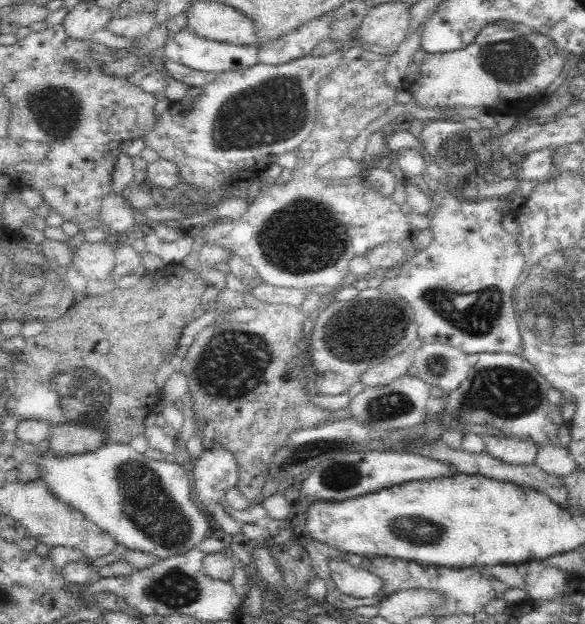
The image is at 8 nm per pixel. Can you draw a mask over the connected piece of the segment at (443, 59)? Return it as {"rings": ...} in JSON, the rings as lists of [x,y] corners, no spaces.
{"rings":[[[497,21],[487,23],[483,29],[479,29],[475,39],[467,47],[443,54],[428,54],[417,50],[413,61],[408,65],[405,84],[413,102],[421,108],[485,107],[493,114],[521,116],[540,103],[546,89],[563,71],[563,64],[564,59],[557,54],[554,41],[544,33],[521,23]]]}

